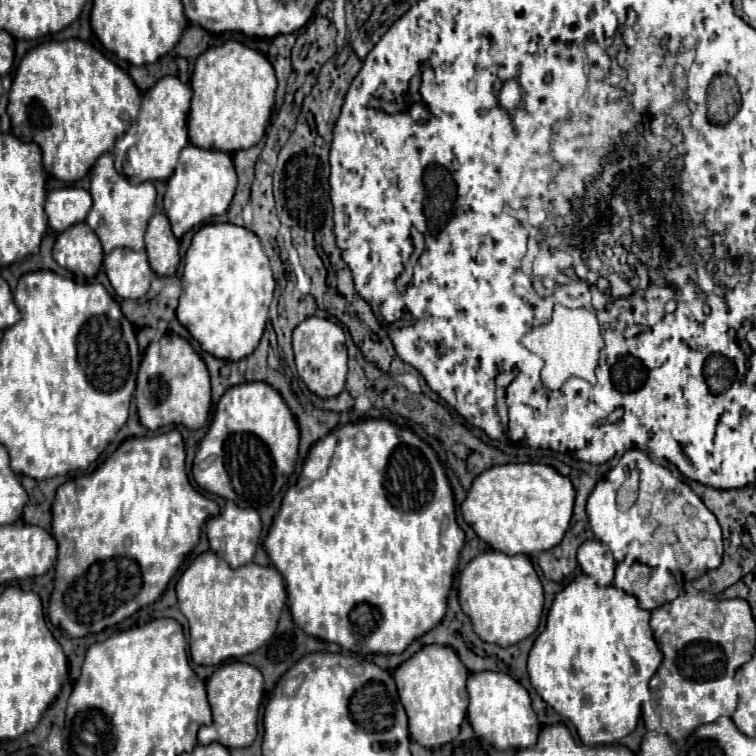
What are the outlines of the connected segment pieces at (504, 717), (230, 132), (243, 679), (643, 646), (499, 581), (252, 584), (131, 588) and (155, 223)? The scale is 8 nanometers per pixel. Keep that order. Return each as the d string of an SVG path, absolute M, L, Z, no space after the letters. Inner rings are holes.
M492 670L470 674L468 694L470 694L468 720L480 738L486 738L486 742L498 746L498 750L506 750L506 748L518 750L518 748L534 746L540 732L540 724L536 712L532 710L532 700L528 690L520 682L516 682L510 674L492 672Z
M226 42L222 46L212 46L210 50L202 52L196 60L190 86L194 90L192 106L188 114L188 136L194 146L210 148L210 150L222 150L232 154L234 150L244 150L254 146L266 130L266 124L270 120L270 112L274 108L274 96L276 96L276 74L268 58L252 50L240 42Z
M230 662L222 664L214 674L206 680L208 702L212 706L212 724L202 726L198 732L200 744L222 742L226 748L240 748L250 746L256 738L256 722L258 722L258 708L264 696L264 680L262 672L246 662Z
M578 574L554 596L546 628L536 638L528 656L528 674L534 690L558 714L570 718L584 744L612 744L628 736L640 718L642 702L650 696L650 678L662 664L662 652L650 628L650 610L638 606L636 596L610 586L600 586L594 576Z
M486 550L474 556L460 574L458 598L464 614L470 616L476 634L484 642L512 646L528 638L540 624L544 594L542 582L526 554L508 556L498 550Z
M212 550L196 556L182 572L176 584L176 594L180 610L190 624L192 660L204 666L236 660L264 646L272 638L286 604L284 580L274 566L258 566L250 562L234 570Z
M170 430L170 432L160 434L160 436L126 438L116 448L116 452L108 460L105 460L104 464L97 466L94 472L84 474L84 476L74 478L74 480L68 480L56 490L56 498L54 498L54 504L52 504L52 534L58 540L58 564L56 564L56 576L54 576L54 590L52 590L52 598L50 598L50 606L48 606L50 622L58 628L64 628L70 634L70 638L80 638L80 636L86 636L86 634L100 632L108 626L114 626L120 620L134 614L136 610L140 610L142 606L148 606L148 604L156 602L162 596L162 592L166 590L168 582L178 572L186 554L198 544L202 524L208 520L208 516L214 516L214 514L218 514L218 504L214 500L204 498L188 482L186 452L184 452L182 434L178 430Z
M158 212L150 218L144 240L152 270L158 276L172 276L178 270L180 254L178 254L178 238L172 234L168 216L164 212Z

